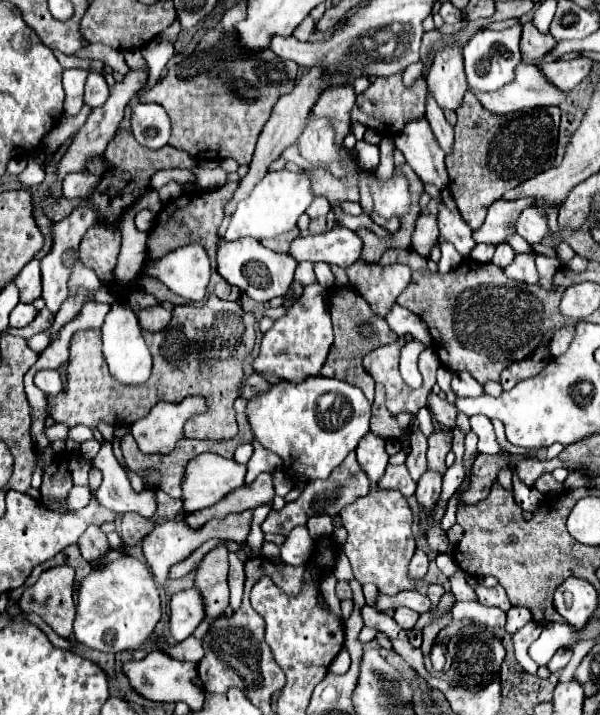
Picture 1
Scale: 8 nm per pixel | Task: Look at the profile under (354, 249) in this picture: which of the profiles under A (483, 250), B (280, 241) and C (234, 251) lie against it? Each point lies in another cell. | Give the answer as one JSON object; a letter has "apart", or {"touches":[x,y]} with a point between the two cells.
{"A":"apart","B":{"touches":[291,242]},"C":{"touches":[293,257]}}

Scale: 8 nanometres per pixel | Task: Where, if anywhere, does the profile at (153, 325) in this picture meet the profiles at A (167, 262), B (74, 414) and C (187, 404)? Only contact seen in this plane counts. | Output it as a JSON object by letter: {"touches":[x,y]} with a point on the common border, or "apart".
{"A":"apart","B":{"touches":[162,329]},"C":"apart"}

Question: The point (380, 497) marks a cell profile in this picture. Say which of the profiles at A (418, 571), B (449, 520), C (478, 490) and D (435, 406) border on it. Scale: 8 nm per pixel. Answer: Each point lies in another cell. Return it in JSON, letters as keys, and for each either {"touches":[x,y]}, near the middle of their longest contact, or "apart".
{"A":{"touches":[408,566]},"B":"apart","C":"apart","D":"apart"}

